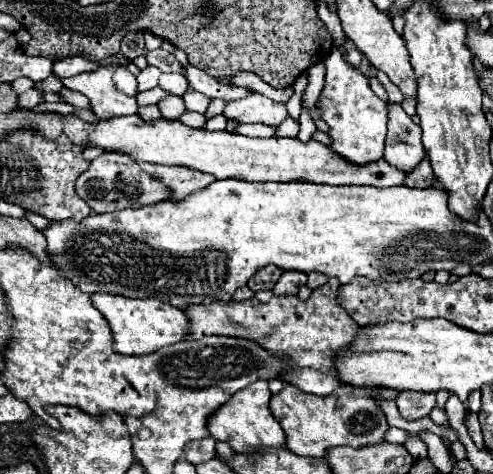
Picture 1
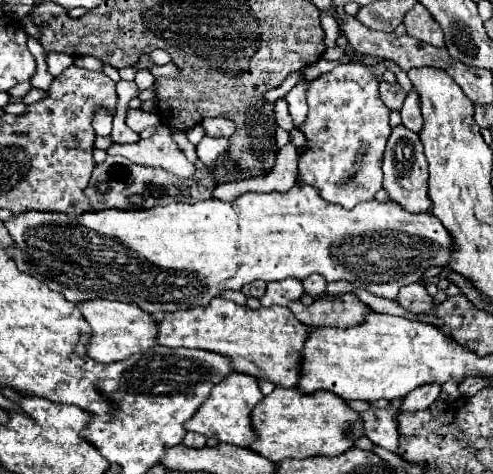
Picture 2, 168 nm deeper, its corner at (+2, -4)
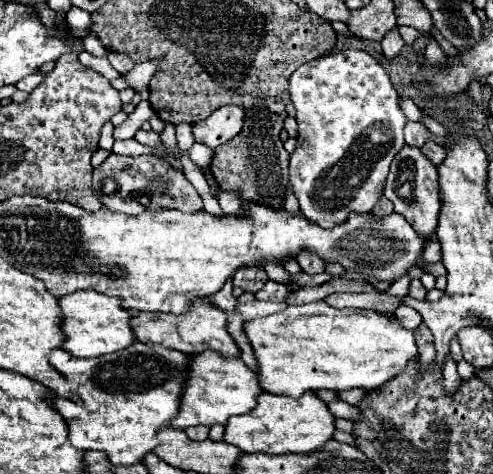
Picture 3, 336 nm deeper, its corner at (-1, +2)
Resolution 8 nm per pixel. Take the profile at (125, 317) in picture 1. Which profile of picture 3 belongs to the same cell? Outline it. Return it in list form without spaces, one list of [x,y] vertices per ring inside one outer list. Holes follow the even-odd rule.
[[[82,290],[76,294],[68,294],[58,302],[60,302],[60,308],[64,310],[64,334],[68,338],[64,342],[64,350],[80,358],[92,358],[92,356],[124,350],[136,342],[134,328],[130,326],[132,312],[120,304],[120,298],[104,296],[92,290]]]

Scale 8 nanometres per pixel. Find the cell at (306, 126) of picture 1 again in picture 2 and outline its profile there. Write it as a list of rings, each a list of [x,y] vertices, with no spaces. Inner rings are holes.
[[[293,186],[285,194],[247,192],[233,202],[215,198],[197,204],[171,202],[149,210],[101,210],[81,216],[23,212],[11,216],[5,228],[13,240],[9,256],[17,268],[35,276],[51,290],[57,290],[65,300],[75,304],[93,298],[133,302],[149,314],[207,304],[223,290],[241,290],[255,280],[303,280],[309,274],[323,274],[327,282],[347,280],[355,288],[395,300],[399,290],[405,284],[419,282],[429,266],[447,266],[453,252],[449,232],[431,214],[409,214],[393,202],[377,200],[361,202],[353,210],[345,210],[325,202],[313,186]]]

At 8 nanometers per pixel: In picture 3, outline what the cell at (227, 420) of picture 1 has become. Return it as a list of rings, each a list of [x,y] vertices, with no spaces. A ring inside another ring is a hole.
[[[206,350],[204,354],[194,354],[192,358],[196,358],[196,362],[192,362],[192,382],[188,382],[188,390],[184,390],[184,406],[180,406],[176,422],[172,422],[174,428],[186,430],[200,424],[226,426],[230,416],[246,414],[256,406],[262,388],[258,376],[240,358],[222,358],[212,350]]]

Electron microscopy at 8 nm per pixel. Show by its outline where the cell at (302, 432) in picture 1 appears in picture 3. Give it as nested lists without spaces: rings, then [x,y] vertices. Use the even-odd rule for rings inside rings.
[[[270,392],[260,394],[260,402],[242,416],[232,416],[226,426],[224,440],[238,446],[242,452],[264,454],[308,454],[322,450],[336,432],[336,418],[328,410],[328,404],[318,398],[316,392],[306,392],[300,398],[278,396]]]

